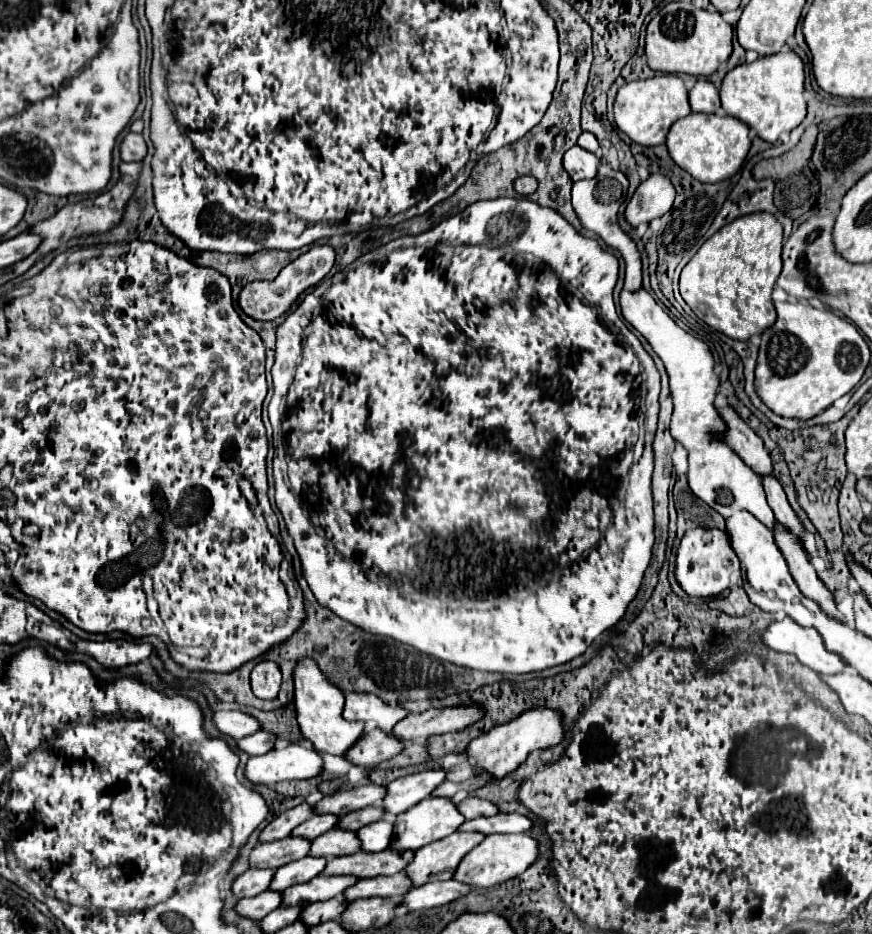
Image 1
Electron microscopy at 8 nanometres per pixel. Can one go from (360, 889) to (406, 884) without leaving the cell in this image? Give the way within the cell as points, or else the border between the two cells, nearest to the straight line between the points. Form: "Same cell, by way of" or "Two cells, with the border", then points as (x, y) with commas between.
Same cell, by way of (383, 890)

